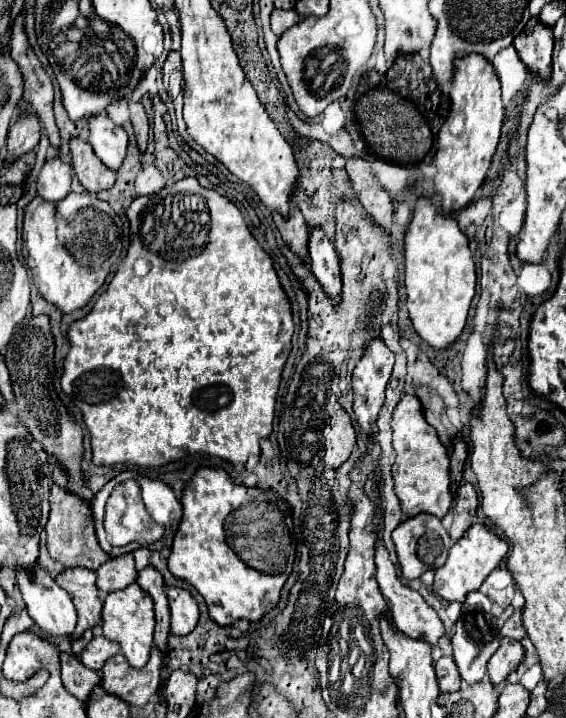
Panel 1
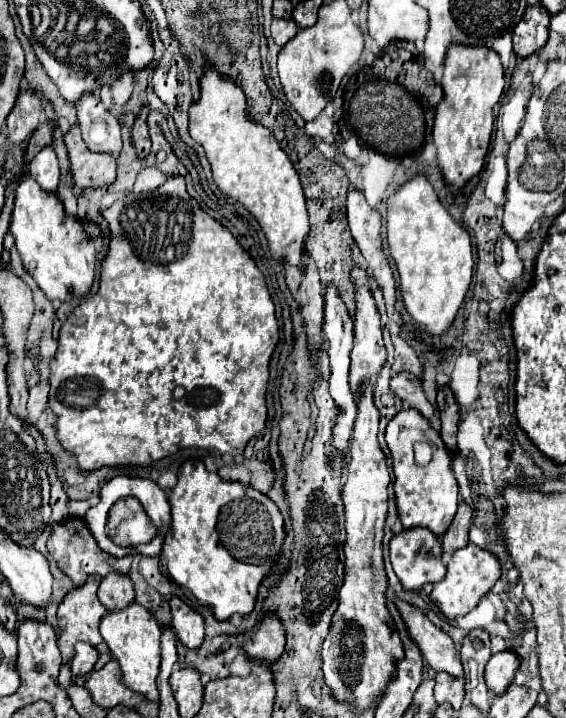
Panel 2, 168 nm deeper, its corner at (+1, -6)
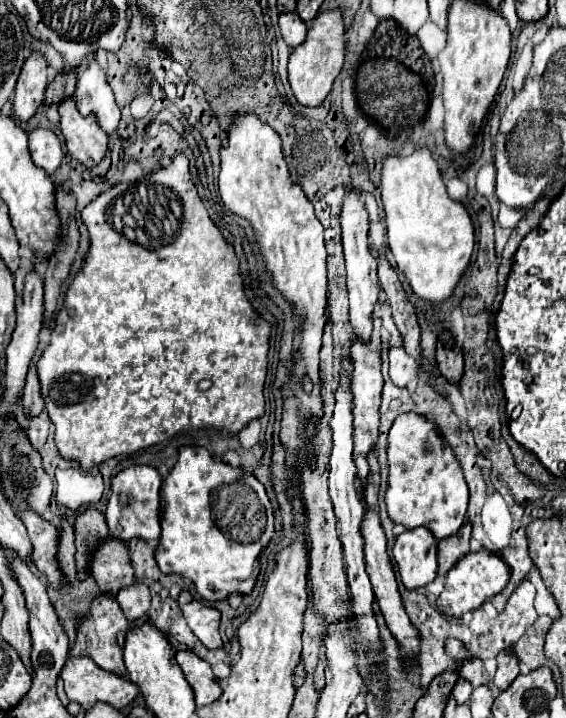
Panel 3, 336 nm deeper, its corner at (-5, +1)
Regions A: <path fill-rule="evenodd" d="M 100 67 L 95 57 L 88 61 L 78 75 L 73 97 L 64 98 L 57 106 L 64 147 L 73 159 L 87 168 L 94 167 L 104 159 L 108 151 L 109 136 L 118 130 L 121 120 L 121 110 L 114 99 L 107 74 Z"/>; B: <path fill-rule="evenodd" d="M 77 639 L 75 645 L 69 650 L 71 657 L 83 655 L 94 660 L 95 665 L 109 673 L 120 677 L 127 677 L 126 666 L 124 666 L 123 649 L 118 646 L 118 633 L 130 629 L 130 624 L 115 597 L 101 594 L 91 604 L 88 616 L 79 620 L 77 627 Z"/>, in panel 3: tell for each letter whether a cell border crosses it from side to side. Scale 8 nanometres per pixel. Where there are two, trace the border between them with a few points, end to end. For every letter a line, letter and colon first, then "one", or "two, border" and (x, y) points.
A: two, border (73, 97), (77, 109), (83, 115), (91, 112), (99, 126), (109, 135)
B: one

